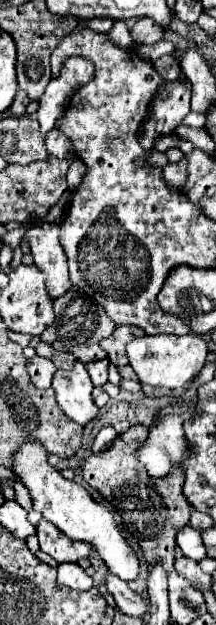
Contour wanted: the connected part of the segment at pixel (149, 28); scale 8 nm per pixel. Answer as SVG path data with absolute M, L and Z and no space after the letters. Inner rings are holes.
M140 18L132 30L130 30L132 38L136 44L154 44L158 40L164 38L164 30L150 18Z

